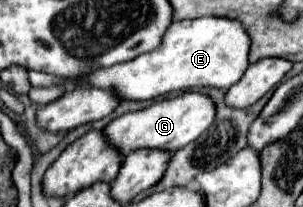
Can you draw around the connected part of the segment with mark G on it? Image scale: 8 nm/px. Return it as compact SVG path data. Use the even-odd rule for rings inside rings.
M183 92L173 98L157 100L151 106L127 112L119 118L115 118L103 132L111 140L113 146L121 150L121 154L129 154L135 148L167 148L167 150L179 150L187 146L189 142L197 140L215 120L215 102L201 92Z

